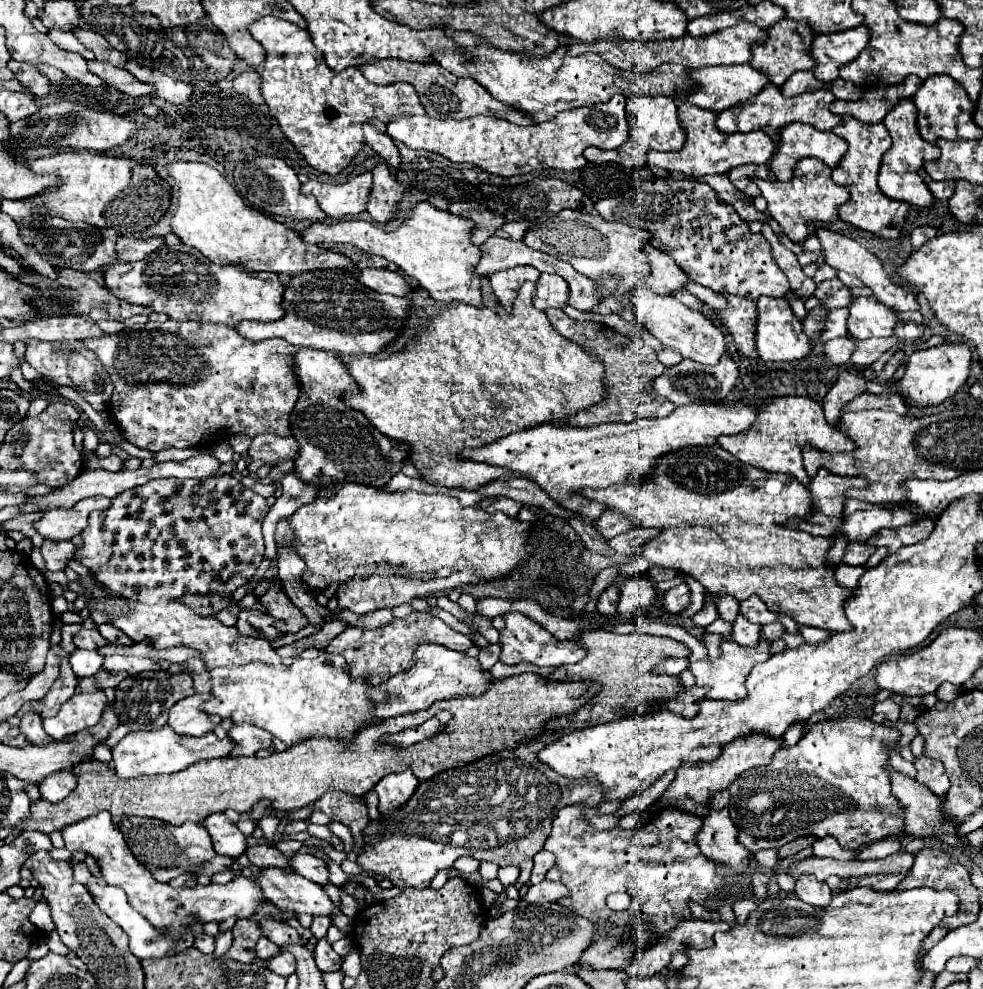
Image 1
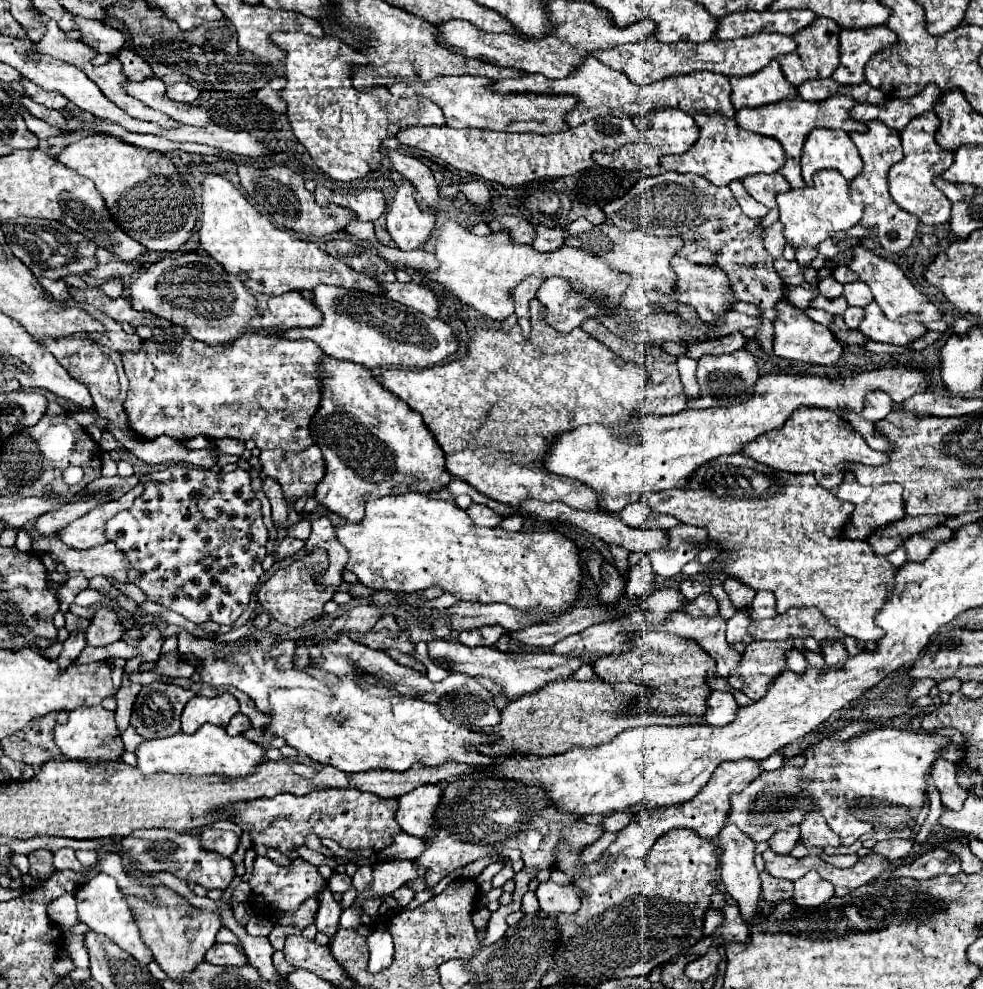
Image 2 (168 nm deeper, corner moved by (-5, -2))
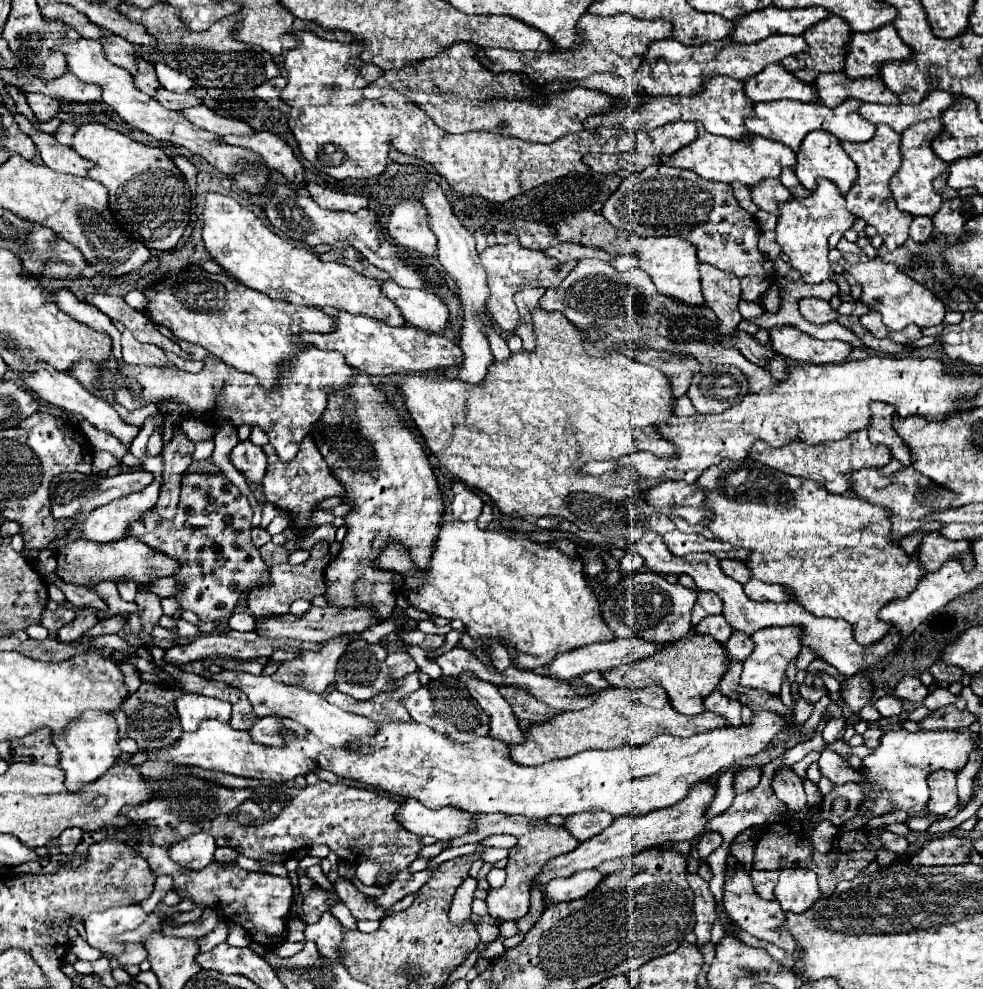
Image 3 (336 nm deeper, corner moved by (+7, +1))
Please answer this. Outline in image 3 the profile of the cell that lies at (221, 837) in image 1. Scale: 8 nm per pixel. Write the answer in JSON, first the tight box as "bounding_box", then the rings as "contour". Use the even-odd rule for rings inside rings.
{"bounding_box":[170,831,216,869],"contour":[[[200,831],[170,847],[170,857],[186,869],[202,869],[214,861],[216,843],[212,835]]]}

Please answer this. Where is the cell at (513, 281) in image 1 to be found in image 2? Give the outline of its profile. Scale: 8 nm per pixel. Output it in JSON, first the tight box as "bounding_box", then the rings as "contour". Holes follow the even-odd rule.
{"bounding_box":[514,278,544,338],"contour":[[[526,278],[524,282],[520,282],[514,288],[514,304],[516,304],[516,316],[518,316],[518,324],[522,328],[522,334],[528,338],[530,336],[530,300],[536,298],[538,288],[542,286],[544,280],[540,278]]]}

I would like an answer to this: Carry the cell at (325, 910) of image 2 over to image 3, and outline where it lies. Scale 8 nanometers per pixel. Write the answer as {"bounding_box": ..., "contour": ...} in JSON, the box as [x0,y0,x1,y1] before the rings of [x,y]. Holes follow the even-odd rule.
{"bounding_box":[304,911,342,961],"contour":[[[326,911],[326,915],[322,915],[318,923],[308,925],[304,933],[308,941],[314,941],[318,945],[318,951],[322,955],[338,961],[336,947],[340,945],[340,939],[342,939],[342,925],[338,923],[336,917],[332,917],[332,913]]]}

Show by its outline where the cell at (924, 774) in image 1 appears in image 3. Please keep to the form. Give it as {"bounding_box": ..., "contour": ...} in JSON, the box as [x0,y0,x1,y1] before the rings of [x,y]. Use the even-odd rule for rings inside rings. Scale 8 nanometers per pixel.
{"bounding_box":[928,771,957,817],"contour":[[[934,771],[928,777],[928,785],[932,793],[932,799],[928,801],[928,813],[942,817],[957,805],[956,775],[952,775],[952,771]]]}

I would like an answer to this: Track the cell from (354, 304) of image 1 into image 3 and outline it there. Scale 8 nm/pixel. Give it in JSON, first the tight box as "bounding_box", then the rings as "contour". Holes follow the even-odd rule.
{"bounding_box":[300,309,462,375],"contour":[[[336,309],[336,329],[332,333],[310,333],[302,331],[300,341],[324,351],[338,351],[346,363],[368,375],[390,375],[390,373],[422,373],[438,367],[450,367],[462,363],[460,347],[442,333],[430,333],[412,325],[390,327],[380,319],[366,315],[352,315]]]}

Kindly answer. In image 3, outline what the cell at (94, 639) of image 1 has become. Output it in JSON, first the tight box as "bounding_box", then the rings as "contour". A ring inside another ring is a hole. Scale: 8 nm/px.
{"bounding_box":[84,615,126,639],"contour":[[[122,615],[108,617],[108,619],[98,621],[98,623],[96,623],[92,629],[88,629],[84,635],[86,635],[88,639],[92,639],[92,637],[98,637],[98,635],[106,635],[106,633],[118,633],[118,631],[124,627],[124,623],[126,623],[126,619],[124,619]]]}

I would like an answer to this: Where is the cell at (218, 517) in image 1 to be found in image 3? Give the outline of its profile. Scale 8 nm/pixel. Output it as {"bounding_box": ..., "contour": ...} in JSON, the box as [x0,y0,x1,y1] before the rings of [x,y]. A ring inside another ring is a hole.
{"bounding_box":[128,473,268,621],"contour":[[[184,473],[180,487],[182,487],[180,503],[178,503],[176,519],[172,519],[172,523],[164,523],[164,519],[156,515],[156,509],[150,509],[146,511],[144,517],[136,519],[132,527],[128,527],[128,535],[142,539],[156,553],[164,553],[170,559],[180,563],[178,571],[172,575],[178,583],[178,591],[174,593],[174,599],[178,601],[180,611],[192,611],[202,621],[228,619],[228,615],[232,615],[244,591],[256,585],[264,585],[268,581],[268,567],[250,539],[252,507],[246,495],[242,495],[240,489],[232,485],[224,473],[218,473],[218,475],[216,473]]]}

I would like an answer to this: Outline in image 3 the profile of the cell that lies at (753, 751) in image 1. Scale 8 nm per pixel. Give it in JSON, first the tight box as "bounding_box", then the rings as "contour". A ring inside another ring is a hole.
{"bounding_box":[536,779,716,889],"contour":[[[708,779],[704,783],[694,783],[692,791],[688,791],[688,795],[680,803],[676,803],[672,807],[664,807],[664,811],[650,811],[648,815],[634,815],[634,817],[630,817],[630,815],[616,817],[612,821],[612,825],[606,827],[602,833],[580,843],[580,847],[576,847],[574,851],[548,861],[542,869],[542,873],[536,877],[540,881],[540,889],[544,889],[544,885],[550,879],[568,877],[582,869],[594,869],[596,865],[600,865],[602,861],[608,861],[608,859],[634,857],[648,847],[656,847],[662,843],[674,843],[674,841],[694,841],[698,837],[702,837],[704,827],[708,823],[706,811],[710,807],[710,803],[714,801],[714,797],[716,797],[716,785]]]}

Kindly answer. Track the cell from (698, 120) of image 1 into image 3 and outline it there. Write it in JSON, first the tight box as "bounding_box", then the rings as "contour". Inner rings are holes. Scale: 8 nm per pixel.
{"bounding_box":[660,127,796,187],"contour":[[[698,127],[696,141],[692,141],[690,145],[682,147],[680,151],[676,151],[660,161],[670,167],[690,169],[708,181],[722,181],[722,183],[740,181],[750,187],[762,179],[778,177],[782,167],[794,167],[796,155],[790,147],[784,147],[782,143],[776,143],[776,141],[756,135],[756,133],[752,133],[752,143],[736,143],[736,139],[724,139],[720,135],[712,135],[712,133],[704,131],[704,127]]]}

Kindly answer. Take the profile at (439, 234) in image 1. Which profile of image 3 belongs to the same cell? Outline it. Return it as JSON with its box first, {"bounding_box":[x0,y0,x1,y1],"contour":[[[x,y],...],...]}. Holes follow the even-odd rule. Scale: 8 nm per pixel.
{"bounding_box":[480,239,576,333],"contour":[[[510,239],[506,245],[486,247],[480,253],[480,261],[482,261],[482,267],[486,269],[488,287],[490,287],[490,297],[486,301],[486,311],[492,317],[492,321],[498,323],[500,329],[506,331],[506,333],[512,333],[516,323],[520,321],[516,305],[514,305],[514,293],[518,289],[524,289],[524,287],[544,287],[544,289],[558,287],[576,265],[574,259],[562,263],[558,259],[546,257],[542,251],[526,249],[516,239]]]}

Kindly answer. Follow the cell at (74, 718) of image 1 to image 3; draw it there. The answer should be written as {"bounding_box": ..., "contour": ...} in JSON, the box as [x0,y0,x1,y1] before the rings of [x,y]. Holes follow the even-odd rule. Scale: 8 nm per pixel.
{"bounding_box":[52,711,122,793],"contour":[[[84,711],[80,719],[72,719],[68,723],[68,731],[64,735],[52,735],[52,743],[60,753],[60,767],[66,771],[66,789],[70,793],[82,791],[84,783],[96,781],[102,777],[122,753],[118,747],[118,725],[112,715],[104,715],[102,711]]]}

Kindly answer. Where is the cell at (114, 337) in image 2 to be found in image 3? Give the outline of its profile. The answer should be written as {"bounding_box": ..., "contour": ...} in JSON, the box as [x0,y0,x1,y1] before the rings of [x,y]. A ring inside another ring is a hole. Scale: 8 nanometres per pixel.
{"bounding_box":[122,329,170,365],"contour":[[[128,329],[122,333],[122,359],[130,365],[166,365],[170,363],[160,347],[136,341]]]}

